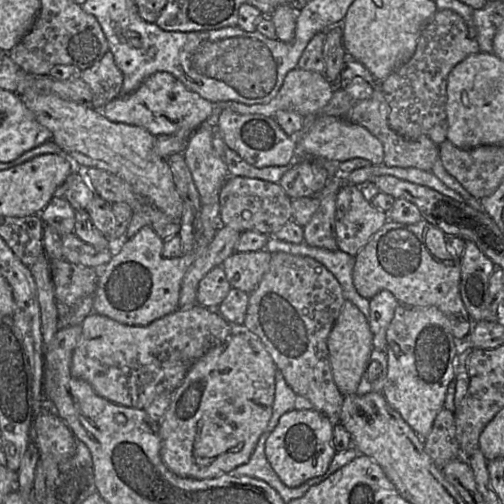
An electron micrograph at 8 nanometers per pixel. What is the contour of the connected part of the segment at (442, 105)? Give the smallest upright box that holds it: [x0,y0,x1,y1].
[380,9,479,139]

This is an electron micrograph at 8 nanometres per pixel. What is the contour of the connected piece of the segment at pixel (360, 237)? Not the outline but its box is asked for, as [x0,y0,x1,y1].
[335,184,388,257]

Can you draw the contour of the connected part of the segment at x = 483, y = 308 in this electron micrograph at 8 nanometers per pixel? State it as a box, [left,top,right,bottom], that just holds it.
[460,241,498,321]

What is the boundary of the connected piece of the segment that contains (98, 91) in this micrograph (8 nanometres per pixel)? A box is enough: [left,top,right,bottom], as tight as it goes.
[80,50,123,111]

